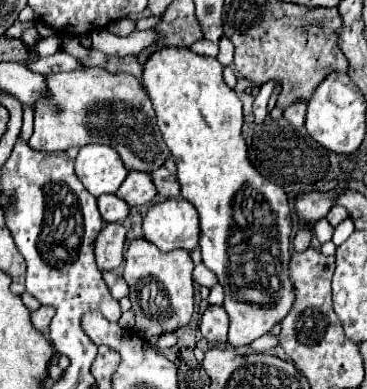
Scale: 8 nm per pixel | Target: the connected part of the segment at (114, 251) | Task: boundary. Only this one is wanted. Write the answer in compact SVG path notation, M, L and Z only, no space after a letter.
M107 223L95 239L95 259L101 271L117 269L123 263L125 227L121 223Z

